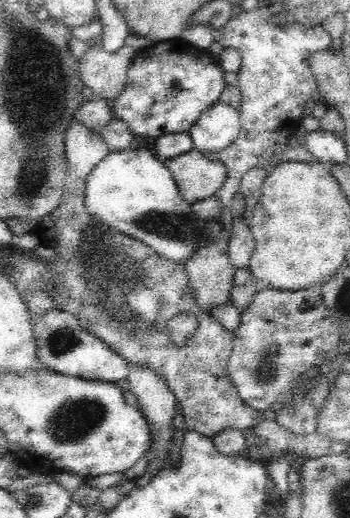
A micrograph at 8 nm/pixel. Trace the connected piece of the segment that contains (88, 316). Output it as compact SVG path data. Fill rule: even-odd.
M75 120L65 133L64 143L67 170L63 196L59 206L38 222L36 232L40 244L55 249L57 255L57 258L47 266L51 273L52 284L47 288L46 296L54 299L59 309L75 315L83 328L107 343L113 351L127 360L130 366L147 367L155 371L174 395L179 412L185 417L187 430L200 432L211 438L227 428L239 431L248 429L254 432L255 426L267 419L263 411L256 411L255 408L243 403L227 374L233 333L211 316L209 311L204 311L195 303L183 263L174 263L161 258L144 242L111 228L89 214L84 201L88 176L94 166L111 153L100 133ZM182 312L195 314L198 327L183 346L177 346L171 342L167 322Z

